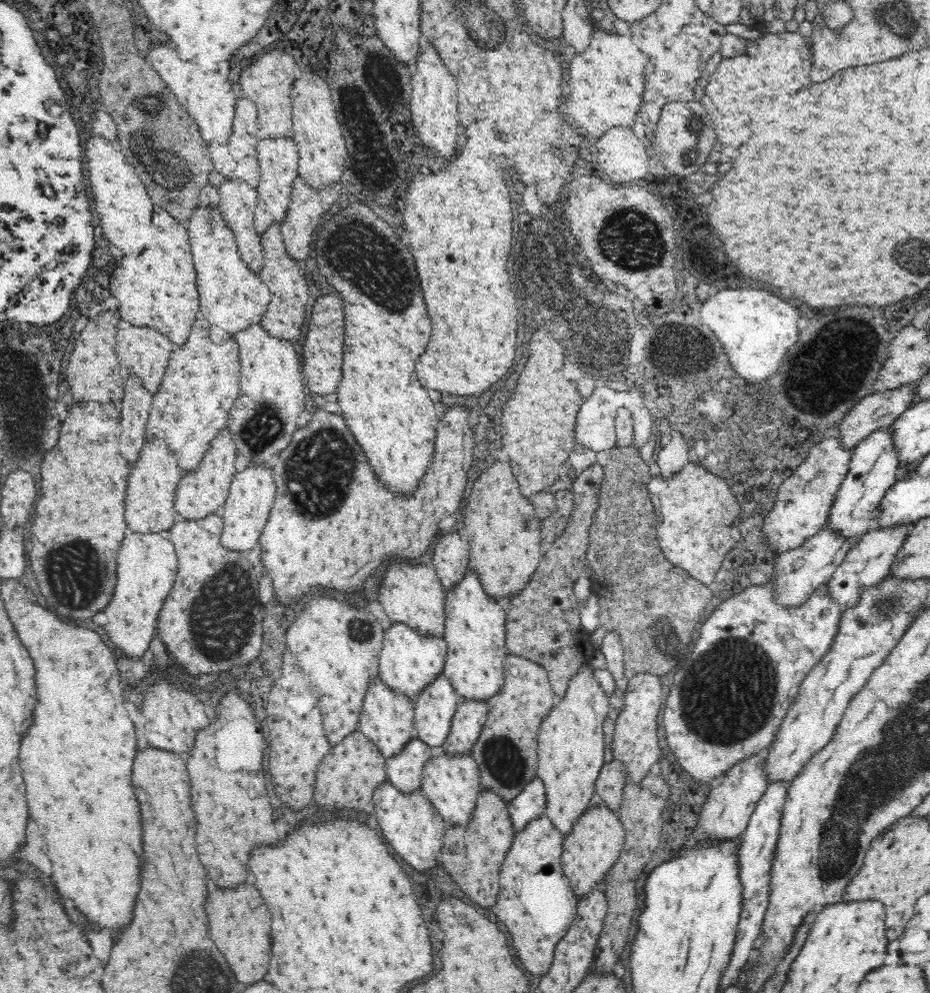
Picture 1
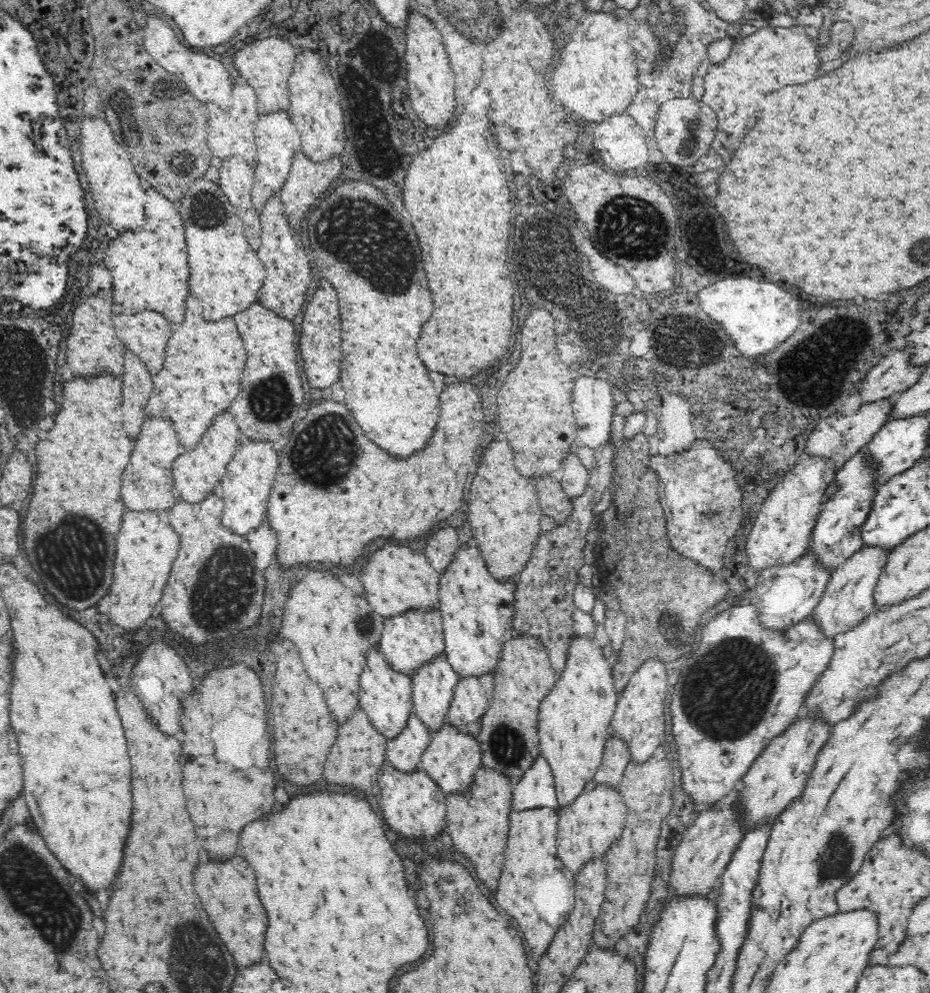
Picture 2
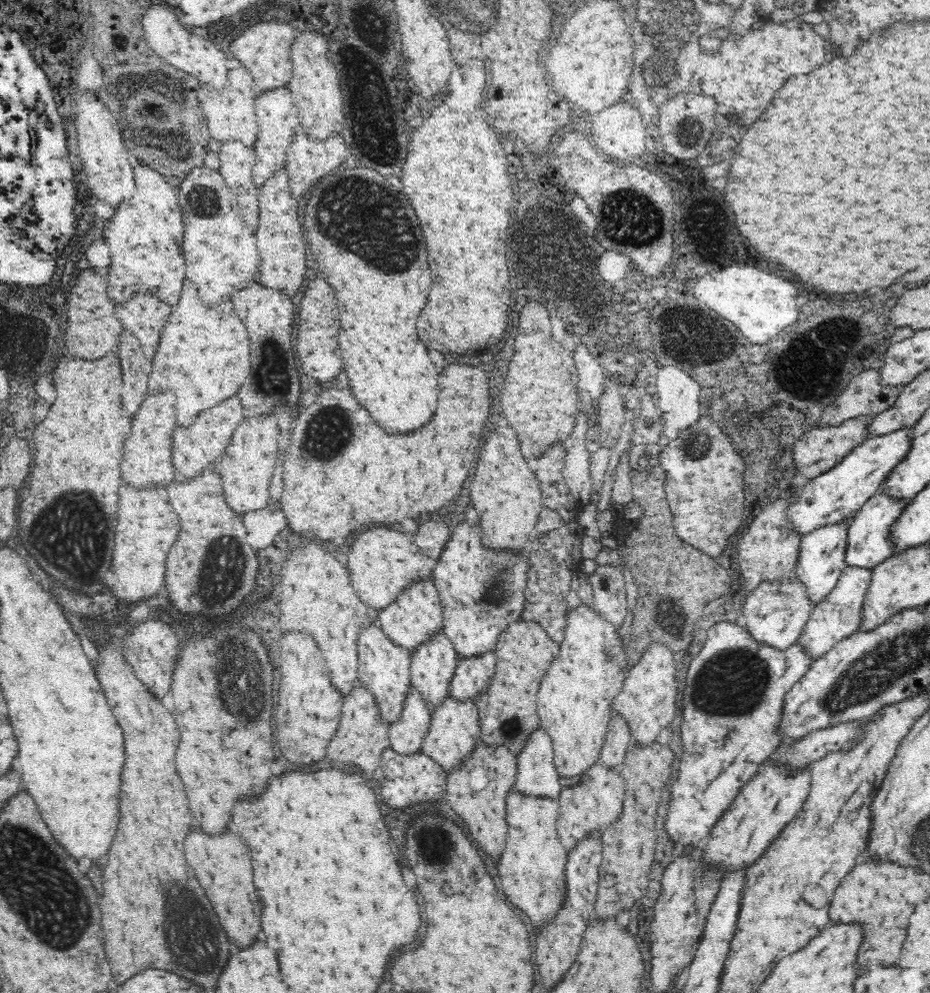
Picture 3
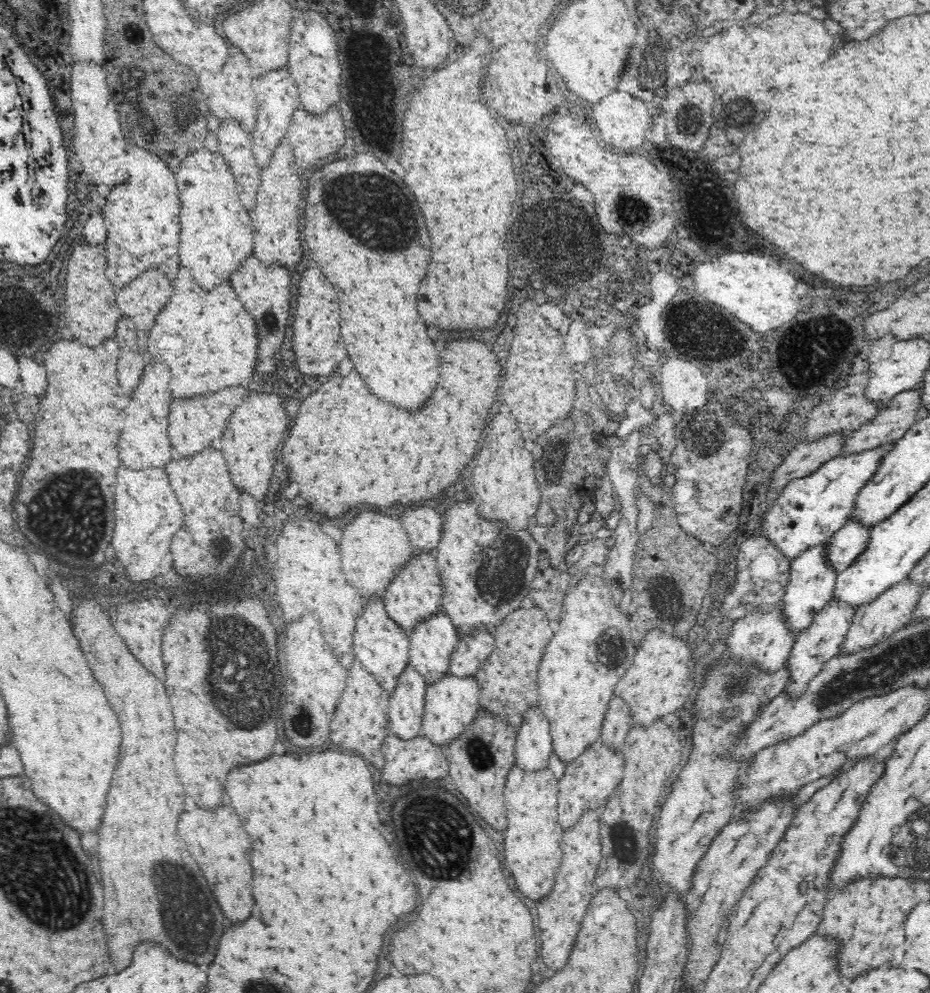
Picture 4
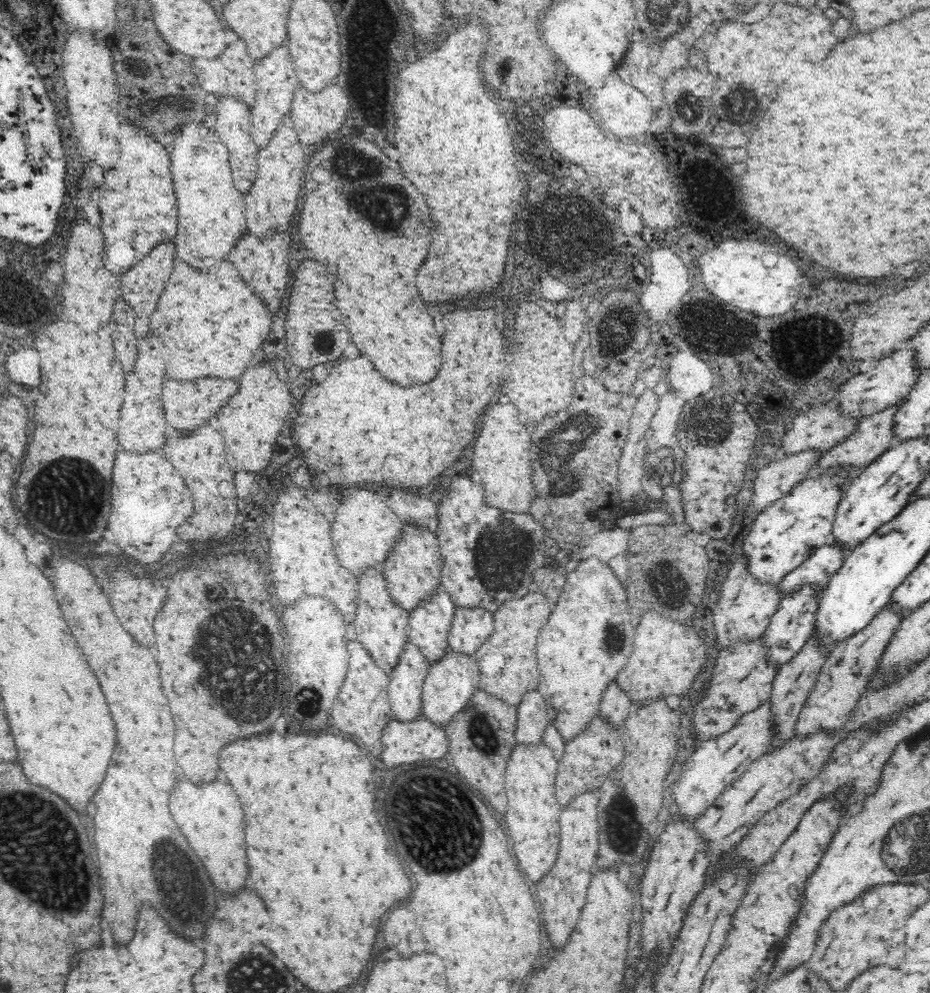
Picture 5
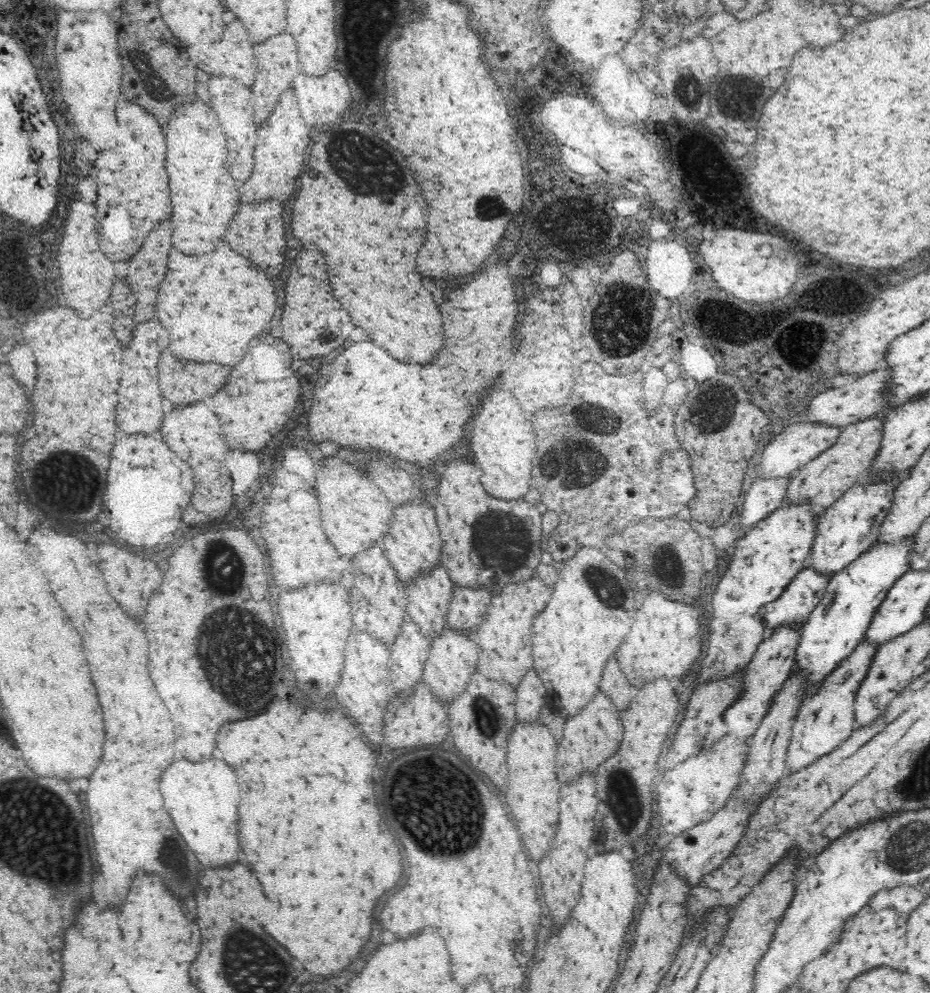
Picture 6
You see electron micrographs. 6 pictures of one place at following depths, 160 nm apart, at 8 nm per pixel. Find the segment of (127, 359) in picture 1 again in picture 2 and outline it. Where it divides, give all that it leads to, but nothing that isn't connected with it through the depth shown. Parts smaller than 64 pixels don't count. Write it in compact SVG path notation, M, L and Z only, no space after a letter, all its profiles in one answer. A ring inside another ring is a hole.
M140 310L136 314L117 314L114 322L122 342L146 362L152 374L156 374L162 366L160 356L172 334L170 320L156 310Z

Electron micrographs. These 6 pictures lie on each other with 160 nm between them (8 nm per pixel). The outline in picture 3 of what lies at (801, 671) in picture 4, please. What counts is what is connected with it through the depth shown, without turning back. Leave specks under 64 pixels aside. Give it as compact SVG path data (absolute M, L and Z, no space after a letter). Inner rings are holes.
M846 567L841 574L838 584L809 612L808 620L803 626L802 634L797 644L800 644L809 660L815 661L830 652L836 643L846 640L852 633L858 631L861 621L863 596L870 584L870 568Z

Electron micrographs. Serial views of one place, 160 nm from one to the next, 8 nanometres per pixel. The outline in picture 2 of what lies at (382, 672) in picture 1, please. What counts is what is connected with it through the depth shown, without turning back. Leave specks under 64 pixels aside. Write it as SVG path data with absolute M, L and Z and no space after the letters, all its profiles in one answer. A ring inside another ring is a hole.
M415 607L384 619L378 647L394 669L410 676L423 662L445 650L442 613L439 607Z

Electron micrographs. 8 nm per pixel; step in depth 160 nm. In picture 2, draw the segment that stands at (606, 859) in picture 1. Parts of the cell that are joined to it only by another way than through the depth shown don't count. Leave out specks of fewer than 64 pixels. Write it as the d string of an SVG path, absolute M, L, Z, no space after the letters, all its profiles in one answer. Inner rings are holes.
M602 782L562 805L557 816L557 853L564 866L576 872L586 858L596 854L604 856L611 842L622 834L626 819L627 808L618 786Z

